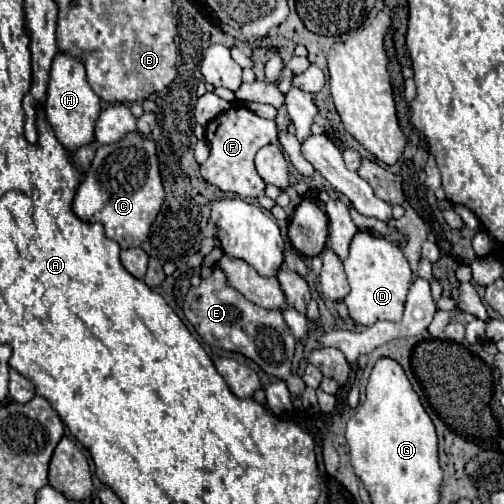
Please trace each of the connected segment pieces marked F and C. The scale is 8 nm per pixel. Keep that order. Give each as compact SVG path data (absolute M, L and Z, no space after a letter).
M232 106L216 120L206 126L206 140L210 146L210 156L204 164L200 164L200 176L210 186L222 190L224 194L234 194L238 198L256 198L264 194L264 180L256 174L254 156L260 148L268 144L278 144L276 140L278 128L274 120L266 120L256 116L244 106Z
M130 132L114 144L98 146L90 172L86 172L82 184L78 186L74 212L86 222L102 222L106 238L116 240L122 248L132 248L140 246L148 238L162 200L164 184L160 176L156 142L140 132Z

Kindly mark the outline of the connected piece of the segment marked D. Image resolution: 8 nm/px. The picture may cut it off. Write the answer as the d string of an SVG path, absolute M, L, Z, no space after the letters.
M358 232L350 242L350 254L344 260L350 292L344 296L350 318L360 326L372 326L378 320L398 322L404 312L404 300L412 284L412 270L402 250L370 232Z

